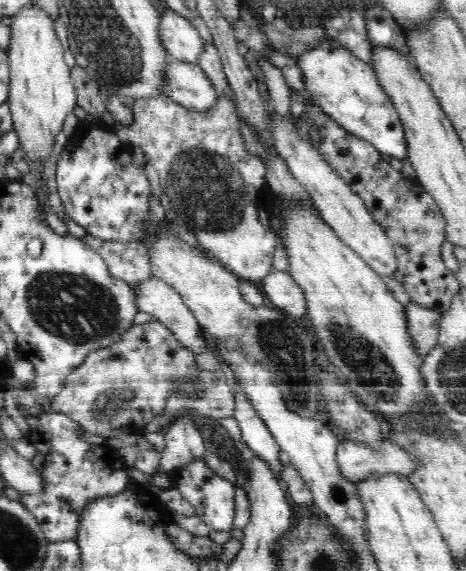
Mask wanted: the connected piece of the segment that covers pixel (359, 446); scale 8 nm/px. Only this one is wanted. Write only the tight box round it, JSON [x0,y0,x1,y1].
[336,439,418,484]

